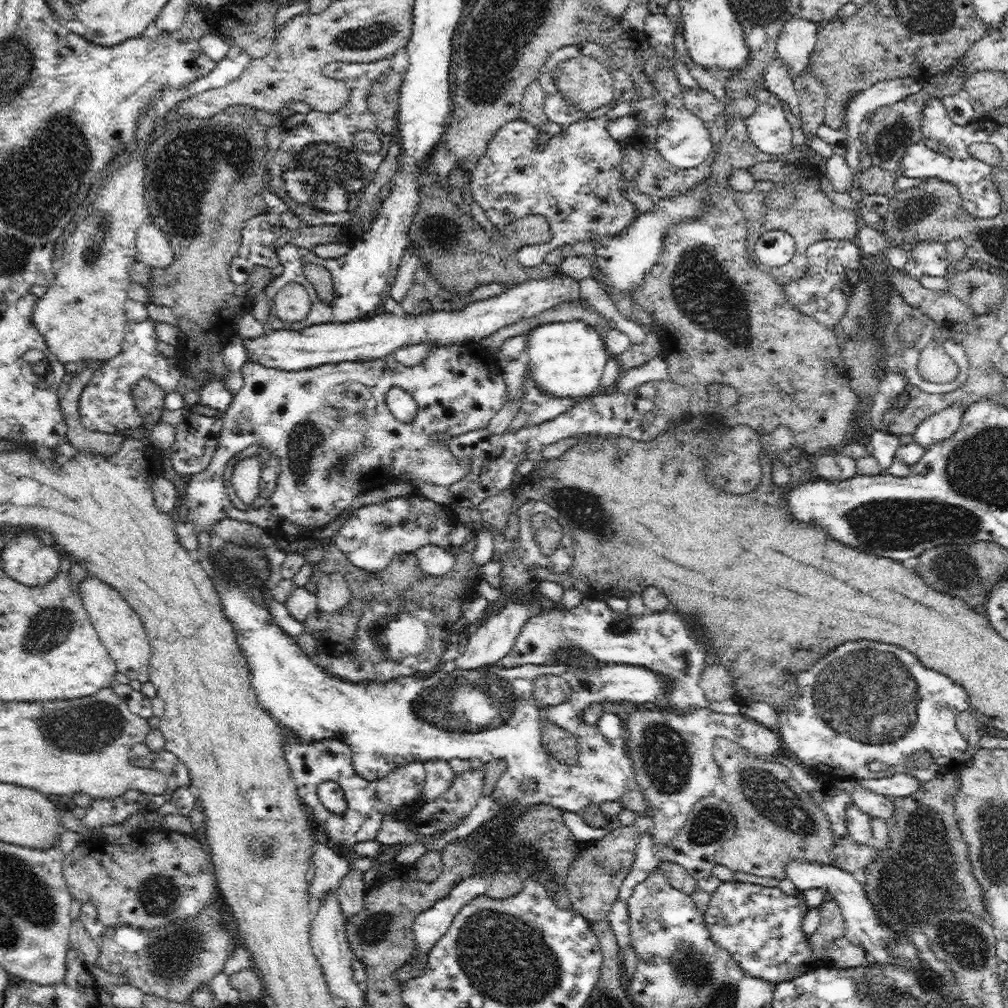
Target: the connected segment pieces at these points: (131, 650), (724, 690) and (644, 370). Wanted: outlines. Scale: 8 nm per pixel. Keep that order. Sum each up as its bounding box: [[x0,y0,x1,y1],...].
[[79,575,151,682],[699,662,736,702],[613,355,669,392]]

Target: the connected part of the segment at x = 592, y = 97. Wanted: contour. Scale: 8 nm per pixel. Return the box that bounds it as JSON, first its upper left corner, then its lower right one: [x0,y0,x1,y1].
[551,55,614,112]

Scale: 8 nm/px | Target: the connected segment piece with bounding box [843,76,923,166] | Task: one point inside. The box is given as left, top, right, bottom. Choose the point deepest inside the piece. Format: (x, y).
(884, 92)

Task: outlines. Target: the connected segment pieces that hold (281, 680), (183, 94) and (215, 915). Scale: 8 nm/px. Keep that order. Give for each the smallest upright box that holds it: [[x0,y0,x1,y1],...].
[[211,542,668,813],[162,44,250,110],[95,906,235,1002]]

